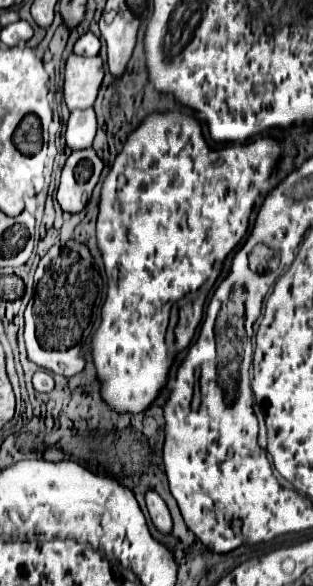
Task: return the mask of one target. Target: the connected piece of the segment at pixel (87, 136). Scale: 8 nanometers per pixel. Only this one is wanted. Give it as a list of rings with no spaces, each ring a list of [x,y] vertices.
[[[93,107],[83,111],[73,111],[67,121],[67,145],[71,149],[87,149],[93,143],[97,131],[97,119]]]

